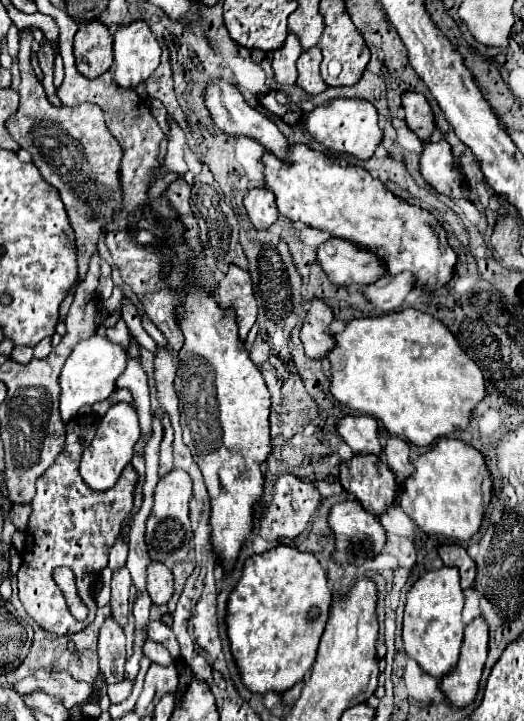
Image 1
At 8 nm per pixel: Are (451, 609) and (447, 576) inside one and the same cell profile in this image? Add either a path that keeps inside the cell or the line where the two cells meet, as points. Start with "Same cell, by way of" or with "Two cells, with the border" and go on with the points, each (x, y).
Same cell, by way of (457, 603)

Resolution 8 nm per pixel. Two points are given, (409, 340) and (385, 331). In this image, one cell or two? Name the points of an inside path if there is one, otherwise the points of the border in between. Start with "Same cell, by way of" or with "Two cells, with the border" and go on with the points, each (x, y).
Same cell, by way of (409, 337)

